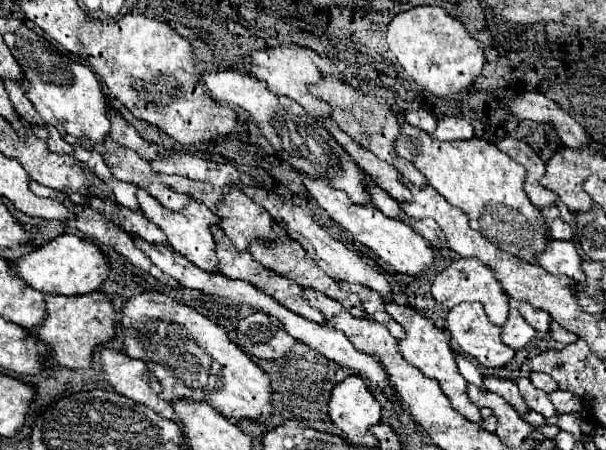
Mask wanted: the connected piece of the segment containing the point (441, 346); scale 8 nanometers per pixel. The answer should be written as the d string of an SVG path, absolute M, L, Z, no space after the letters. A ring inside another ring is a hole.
M385 302L385 312L387 312L395 322L399 322L399 324L403 326L403 330L405 330L405 340L399 342L399 352L403 354L403 358L405 358L409 364L417 366L427 378L437 380L439 386L441 386L441 390L443 390L443 394L451 400L453 408L455 408L459 414L463 414L467 420L471 420L471 422L475 422L475 424L481 424L483 418L479 416L479 408L477 408L477 406L469 400L469 396L467 396L467 382L465 382L465 378L463 378L463 376L459 374L459 370L457 370L455 356L453 356L453 352L451 352L451 348L449 348L447 336L445 336L441 330L437 330L437 328L433 326L433 322L429 322L421 312L417 312L417 310L411 308L411 306L401 306L401 304L397 304L397 302Z

